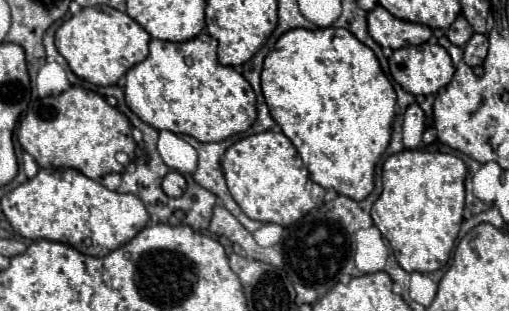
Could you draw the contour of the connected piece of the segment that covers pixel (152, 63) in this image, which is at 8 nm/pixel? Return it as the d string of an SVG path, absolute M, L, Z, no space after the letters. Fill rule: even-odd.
M207 32L195 36L187 42L163 42L153 38L149 42L149 56L135 64L127 72L125 84L125 102L145 124L157 130L169 130L175 134L189 134L199 142L221 142L233 134L245 132L257 118L255 92L251 84L235 70L225 68L217 60L217 40Z

